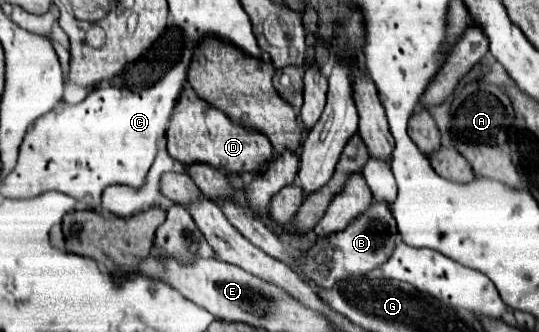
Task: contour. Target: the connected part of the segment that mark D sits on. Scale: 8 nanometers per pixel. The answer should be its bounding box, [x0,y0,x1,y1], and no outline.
[166,84,274,172]

